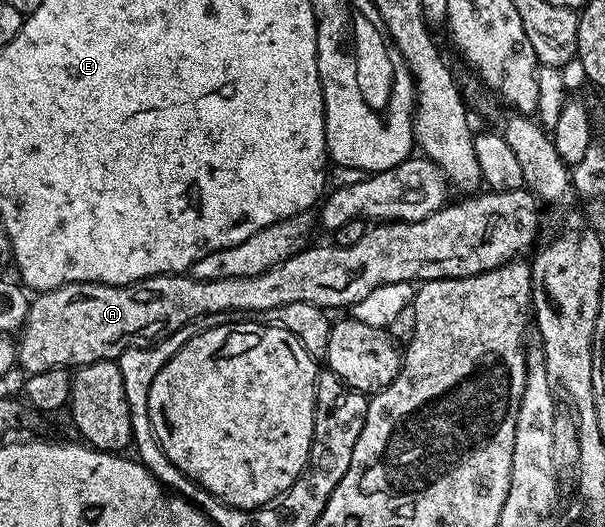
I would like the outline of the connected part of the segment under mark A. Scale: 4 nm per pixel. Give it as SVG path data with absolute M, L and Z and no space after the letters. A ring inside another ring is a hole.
M525 186L503 192L486 190L478 195L467 195L462 198L466 200L458 200L455 204L454 201L448 202L440 210L428 214L428 218L420 218L416 222L375 223L367 227L364 238L353 246L303 247L282 264L248 278L195 280L189 274L171 274L149 276L134 284L65 284L56 290L37 293L30 300L30 309L16 340L17 367L29 374L53 368L70 370L97 360L117 361L124 350L146 348L180 330L180 326L188 326L196 318L208 314L261 314L288 302L308 302L323 310L346 310L350 305L368 298L368 294L382 284L443 280L446 276L478 276L481 272L496 270L515 258L525 257L525 252L529 253L535 247L534 239L538 236L538 197Z

